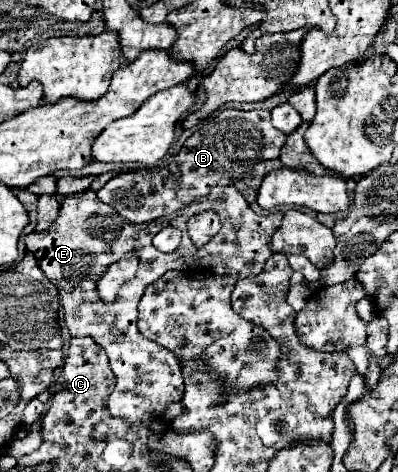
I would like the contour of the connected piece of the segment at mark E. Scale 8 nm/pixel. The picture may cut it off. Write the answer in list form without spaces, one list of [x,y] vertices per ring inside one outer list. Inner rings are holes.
[[[86,190],[62,200],[58,220],[54,220],[46,232],[30,232],[24,238],[26,248],[36,256],[40,270],[58,288],[64,322],[70,336],[90,336],[106,350],[110,366],[116,374],[116,388],[108,398],[108,412],[128,424],[156,418],[146,414],[162,414],[168,402],[182,400],[184,394],[182,368],[176,356],[154,340],[148,340],[138,330],[138,300],[150,282],[158,280],[166,270],[176,270],[172,264],[174,254],[178,256],[180,250],[184,252],[182,240],[178,250],[172,254],[162,254],[152,246],[152,236],[166,224],[184,230],[188,218],[190,214],[180,214],[172,220],[162,218],[148,224],[130,224],[128,220],[122,220],[114,208],[98,200],[94,190]],[[132,248],[140,252],[138,276],[134,282],[122,286],[118,294],[120,300],[116,304],[104,304],[96,294],[96,280],[110,266],[110,262],[120,260],[122,254]]]

